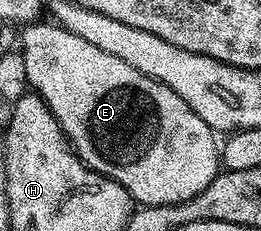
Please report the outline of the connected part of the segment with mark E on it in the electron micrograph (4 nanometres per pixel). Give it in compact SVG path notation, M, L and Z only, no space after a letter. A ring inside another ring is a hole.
M56 22L41 23L26 24L19 32L19 51L27 62L27 82L59 122L74 154L90 170L119 182L141 206L187 202L187 198L195 198L195 194L211 186L223 164L218 137L175 90L147 78L147 74L139 74L135 66L127 66L127 62L99 50L99 46L91 46L91 42L60 28Z

